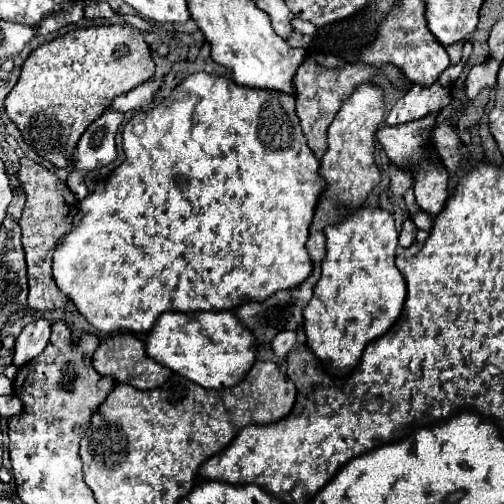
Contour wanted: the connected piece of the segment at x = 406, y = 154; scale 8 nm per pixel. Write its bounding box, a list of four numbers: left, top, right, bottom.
[378,112,448,216]

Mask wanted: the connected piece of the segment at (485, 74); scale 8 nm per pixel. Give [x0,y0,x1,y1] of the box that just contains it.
[466,58,500,100]

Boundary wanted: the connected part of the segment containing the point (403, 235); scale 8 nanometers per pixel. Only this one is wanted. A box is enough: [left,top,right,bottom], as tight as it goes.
[400,220,418,248]

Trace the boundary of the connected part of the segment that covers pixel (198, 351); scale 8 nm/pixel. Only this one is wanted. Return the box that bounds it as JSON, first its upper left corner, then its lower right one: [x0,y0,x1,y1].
[144,310,256,390]

